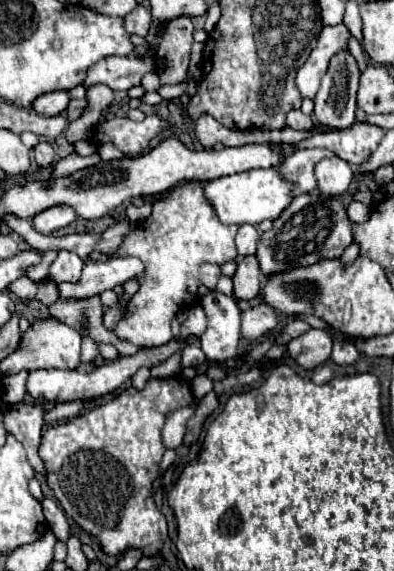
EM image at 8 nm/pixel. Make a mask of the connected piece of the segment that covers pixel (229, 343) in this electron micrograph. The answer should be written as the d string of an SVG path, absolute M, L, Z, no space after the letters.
M215 290L203 296L201 304L209 318L209 326L205 334L199 338L201 350L205 352L207 360L227 362L229 358L237 356L241 336L241 310L233 296Z

